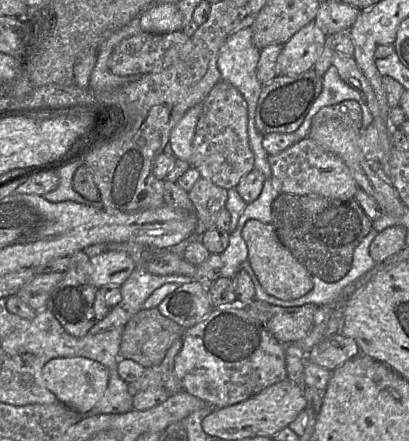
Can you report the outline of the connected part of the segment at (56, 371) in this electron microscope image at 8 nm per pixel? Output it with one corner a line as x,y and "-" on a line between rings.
63,357
48,361
42,369
46,387
59,401
85,414
92,410
102,398
109,380
107,368
101,363
85,357

